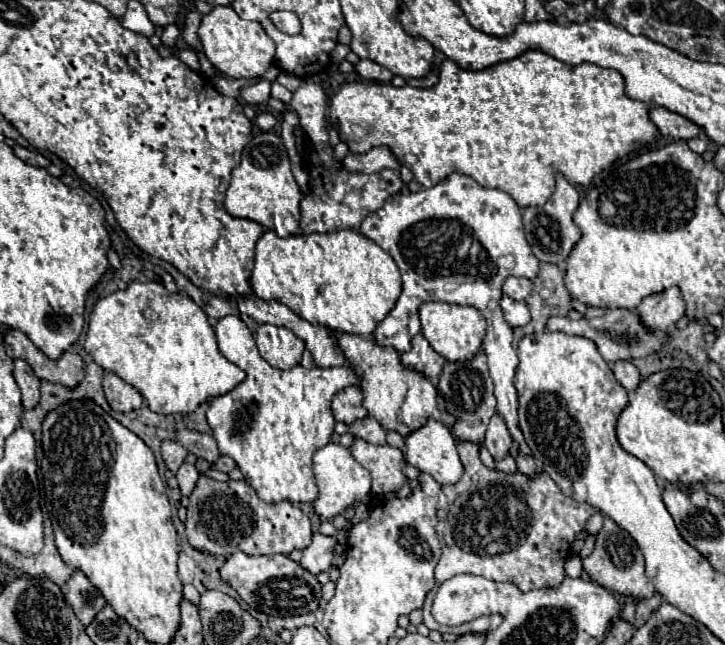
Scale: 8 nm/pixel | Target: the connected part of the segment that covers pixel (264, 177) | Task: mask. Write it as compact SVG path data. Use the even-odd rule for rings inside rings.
M267 131L261 135L255 135L249 145L243 149L243 159L237 169L233 169L233 177L225 195L225 209L233 217L243 217L257 221L265 229L277 231L279 237L289 237L299 233L299 221L301 221L301 203L303 195L301 189L291 173L287 149L275 133Z

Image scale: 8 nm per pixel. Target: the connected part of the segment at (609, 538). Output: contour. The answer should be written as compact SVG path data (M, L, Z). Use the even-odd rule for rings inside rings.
M605 517L605 525L597 535L593 553L587 559L583 559L583 569L591 577L591 581L603 585L609 591L615 591L633 599L645 599L645 597L655 595L653 583L645 577L645 563L643 563L643 555L637 543L625 529L621 529L609 517Z

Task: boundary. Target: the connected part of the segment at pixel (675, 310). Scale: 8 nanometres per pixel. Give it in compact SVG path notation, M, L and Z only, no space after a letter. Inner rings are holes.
M669 287L661 293L653 293L637 307L641 321L653 331L667 331L685 315L685 301L677 287Z

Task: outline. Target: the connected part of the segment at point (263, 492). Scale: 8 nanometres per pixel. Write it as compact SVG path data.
M227 315L215 325L219 351L239 365L247 377L229 393L215 397L207 409L221 455L235 459L237 467L265 503L311 503L317 497L313 477L313 453L331 441L335 419L331 399L345 387L359 385L353 367L305 369L301 365L279 371L273 369L257 351L249 327L237 317Z

